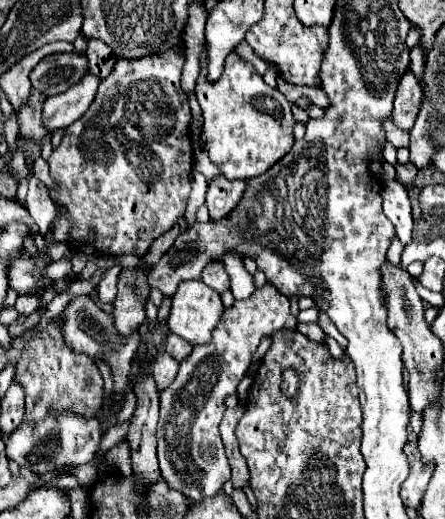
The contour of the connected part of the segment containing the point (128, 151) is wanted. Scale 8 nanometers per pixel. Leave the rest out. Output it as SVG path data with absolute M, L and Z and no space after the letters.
M175 46L175 50L165 50L163 56L143 56L137 60L117 60L113 72L101 82L97 98L93 100L93 104L89 106L89 110L83 114L83 118L79 118L77 122L73 122L69 128L65 128L65 138L61 140L61 144L57 146L57 150L53 150L51 158L49 158L49 170L51 176L55 178L55 182L59 184L59 188L51 188L49 194L51 198L59 204L67 208L67 218L57 218L57 222L53 224L53 238L59 242L65 242L67 236L73 236L77 240L87 240L91 244L95 244L99 250L103 250L109 256L117 256L117 254L133 254L137 258L145 256L145 252L149 250L151 242L161 236L163 232L167 232L177 218L181 218L185 214L185 206L187 206L187 198L191 192L191 182L189 176L193 172L193 148L191 148L191 138L189 138L189 122L191 122L191 110L187 104L187 96L179 84L181 78L181 70L185 64L185 56L181 54L181 48Z

